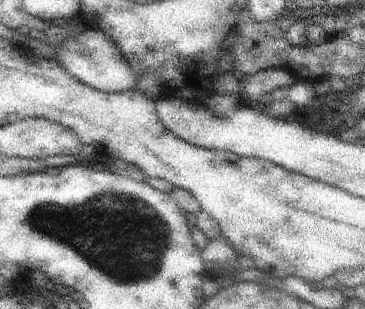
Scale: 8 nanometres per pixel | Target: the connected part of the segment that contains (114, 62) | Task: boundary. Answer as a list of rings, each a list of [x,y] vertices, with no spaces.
[[[87,27],[80,34],[65,40],[56,49],[56,52],[56,60],[59,60],[67,70],[70,70],[75,78],[79,78],[87,86],[97,88],[101,92],[121,93],[129,91],[135,89],[139,81],[133,66],[129,66],[129,62],[125,60],[125,56],[117,48],[117,44],[109,36],[105,36],[101,30]]]

